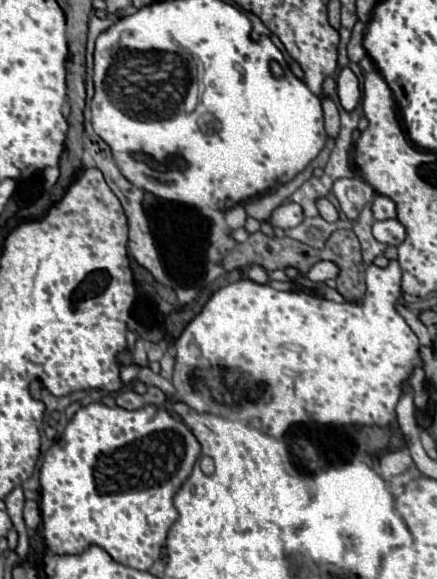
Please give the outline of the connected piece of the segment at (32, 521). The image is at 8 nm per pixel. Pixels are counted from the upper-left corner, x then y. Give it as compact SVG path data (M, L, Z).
M27 500L25 502L25 510L23 510L23 518L27 528L37 528L41 522L41 512L39 512L39 504L35 500Z

